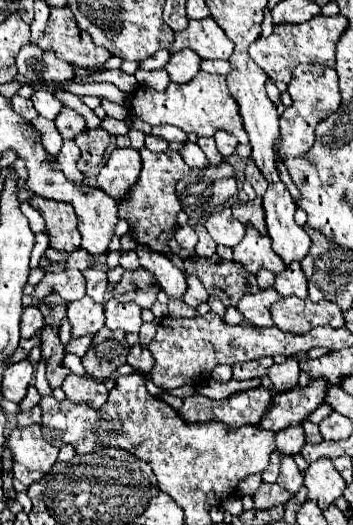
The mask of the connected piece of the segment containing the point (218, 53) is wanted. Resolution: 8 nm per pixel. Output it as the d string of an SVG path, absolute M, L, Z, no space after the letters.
M210 16L202 20L190 20L186 30L174 32L174 42L168 50L178 52L182 48L194 50L204 60L208 58L228 60L234 50L232 40L224 34L224 30Z

